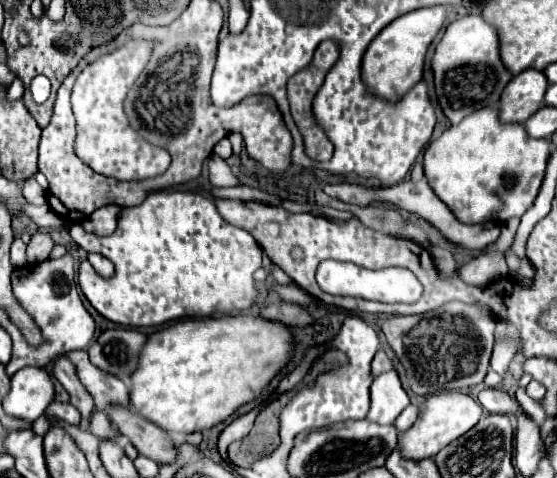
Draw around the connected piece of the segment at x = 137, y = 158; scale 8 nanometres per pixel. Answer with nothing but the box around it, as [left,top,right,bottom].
[71,39,155,179]

